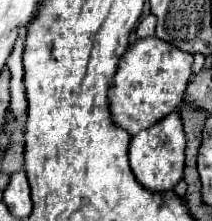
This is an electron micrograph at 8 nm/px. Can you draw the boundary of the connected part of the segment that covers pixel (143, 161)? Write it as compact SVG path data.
M177 111L169 113L165 119L157 121L149 129L143 129L131 139L129 161L137 181L145 189L161 193L177 185L177 181L183 177L183 167L185 167L185 133L183 133L183 121L181 117L177 117Z

